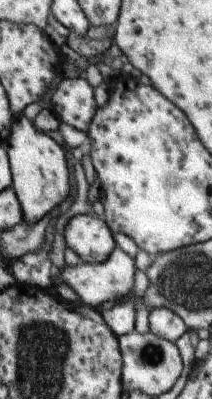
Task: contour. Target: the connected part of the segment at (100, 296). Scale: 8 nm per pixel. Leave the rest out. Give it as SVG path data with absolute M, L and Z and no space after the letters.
M113 249L107 260L97 265L79 264L75 267L68 267L64 270L57 270L55 278L61 278L63 283L67 284L75 294L79 296L81 303L84 305L98 308L105 300L117 302L131 296L131 288L133 288L133 272L135 272L133 259L125 254L121 249Z

